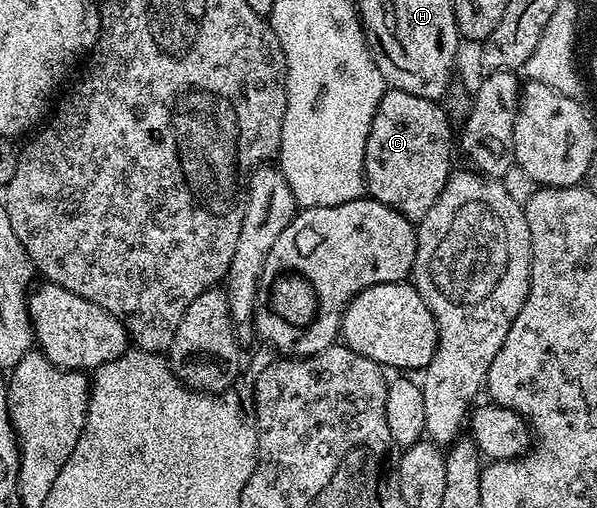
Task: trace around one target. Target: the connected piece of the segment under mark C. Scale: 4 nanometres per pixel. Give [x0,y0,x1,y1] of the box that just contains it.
[363,88,453,223]

